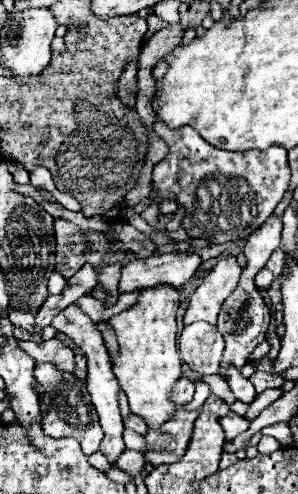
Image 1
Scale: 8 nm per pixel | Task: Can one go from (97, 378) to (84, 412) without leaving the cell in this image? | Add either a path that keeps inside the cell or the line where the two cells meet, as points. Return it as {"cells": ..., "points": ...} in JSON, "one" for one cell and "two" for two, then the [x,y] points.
{"cells":"two","points":[[86,381],[87,390],[91,395],[93,406],[99,415],[100,425],[104,432],[104,438],[99,446],[99,451]]}

